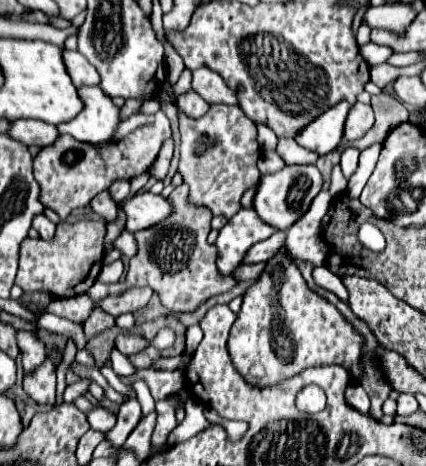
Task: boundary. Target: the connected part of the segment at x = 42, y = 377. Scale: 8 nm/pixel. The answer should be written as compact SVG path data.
M46 359L38 369L32 369L30 373L24 373L24 391L36 401L36 403L50 403L56 401L56 367L50 359Z

